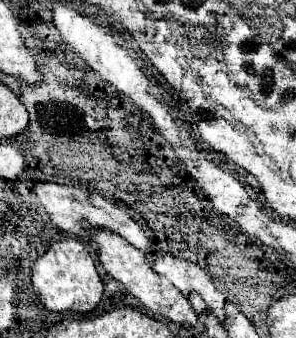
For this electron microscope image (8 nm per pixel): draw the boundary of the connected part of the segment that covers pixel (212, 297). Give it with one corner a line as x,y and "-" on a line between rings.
157,253
151,257
151,267
159,273
165,275
179,291
199,291
199,295
209,303
209,309
223,321
223,305
225,305
225,295
217,291
213,285
211,277
203,271
203,267
197,267
197,263
185,261
181,257
173,257
167,253

